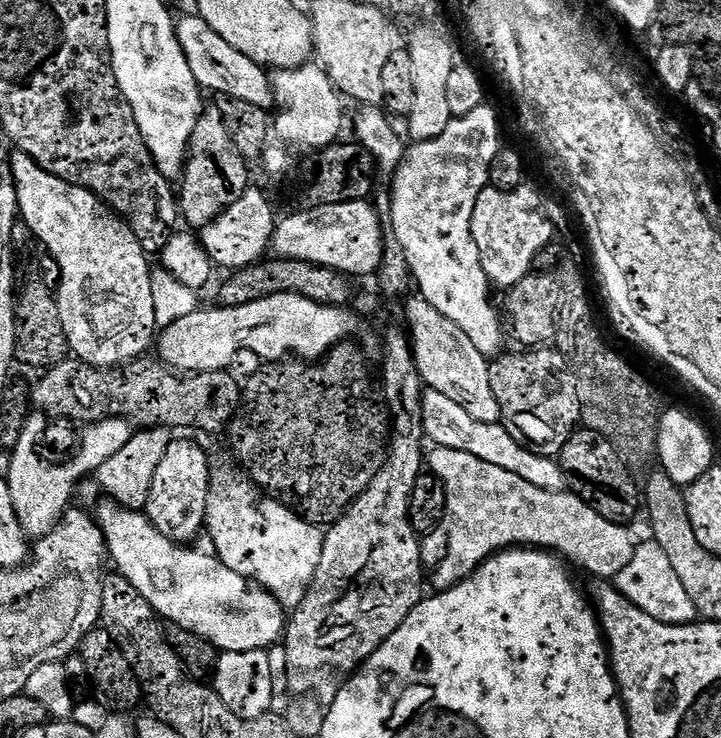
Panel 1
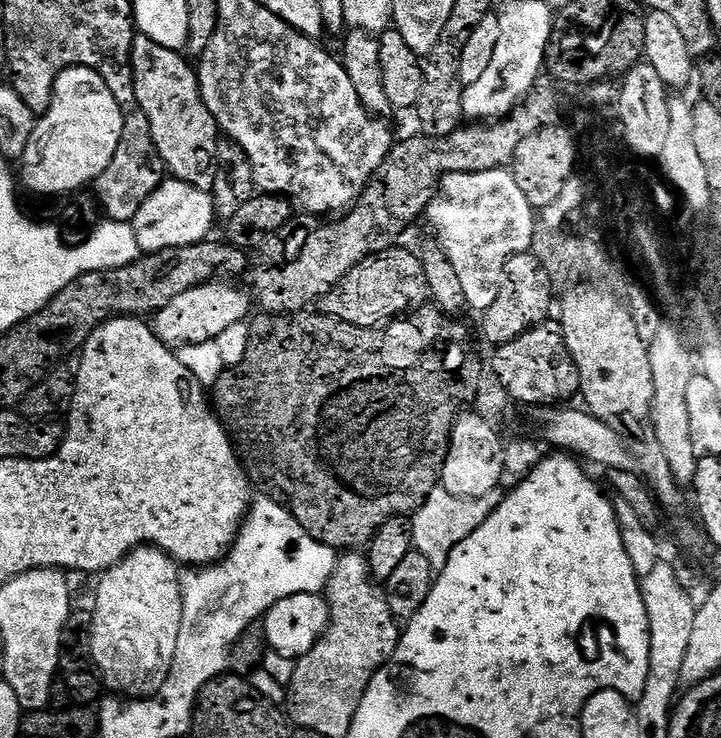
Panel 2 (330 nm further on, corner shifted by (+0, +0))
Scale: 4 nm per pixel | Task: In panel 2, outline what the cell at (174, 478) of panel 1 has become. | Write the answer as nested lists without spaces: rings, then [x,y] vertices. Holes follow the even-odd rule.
[[[145,546],[135,548],[127,556],[123,556],[112,568],[99,577],[100,585],[96,588],[96,613],[92,616],[92,636],[90,635],[90,655],[93,665],[102,677],[103,683],[108,684],[116,693],[124,698],[151,698],[160,691],[166,682],[168,672],[172,669],[172,659],[174,650],[178,650],[178,630],[182,630],[182,590],[180,589],[180,578],[182,572],[172,557],[166,555],[161,548],[155,546]]]

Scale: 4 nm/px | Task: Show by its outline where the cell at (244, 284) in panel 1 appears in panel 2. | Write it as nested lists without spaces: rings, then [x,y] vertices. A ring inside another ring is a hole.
[[[393,246],[387,252],[367,256],[346,273],[329,293],[318,301],[322,316],[333,316],[359,328],[378,328],[409,310],[415,309],[429,295],[426,274],[415,251]]]

